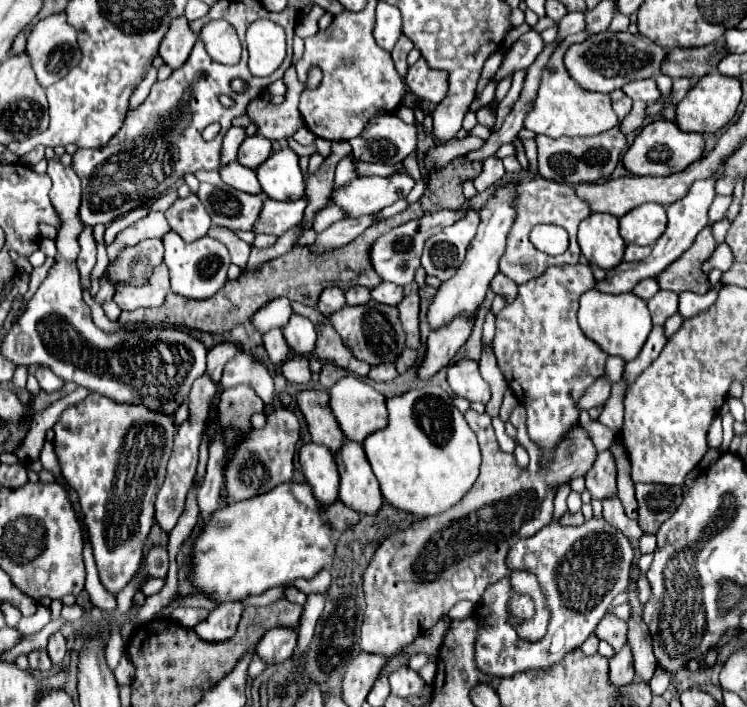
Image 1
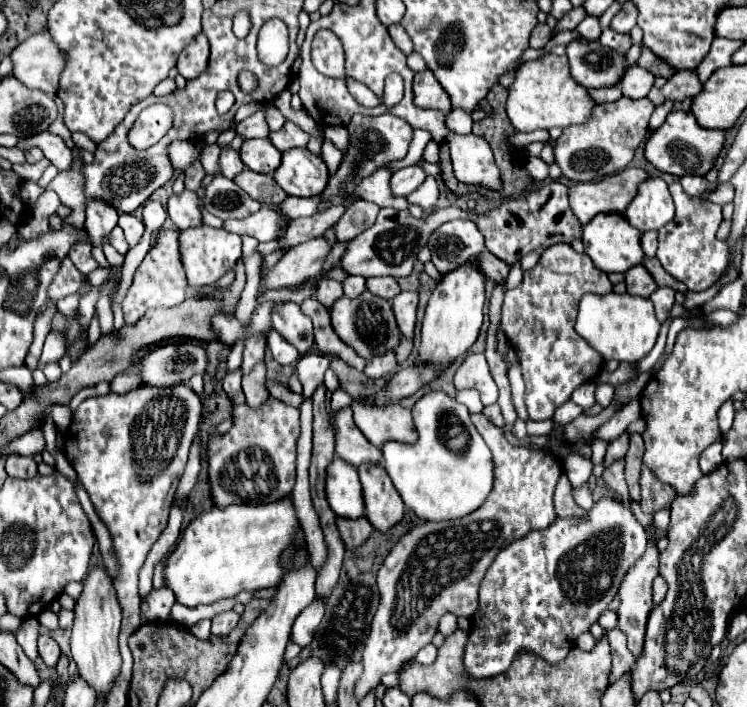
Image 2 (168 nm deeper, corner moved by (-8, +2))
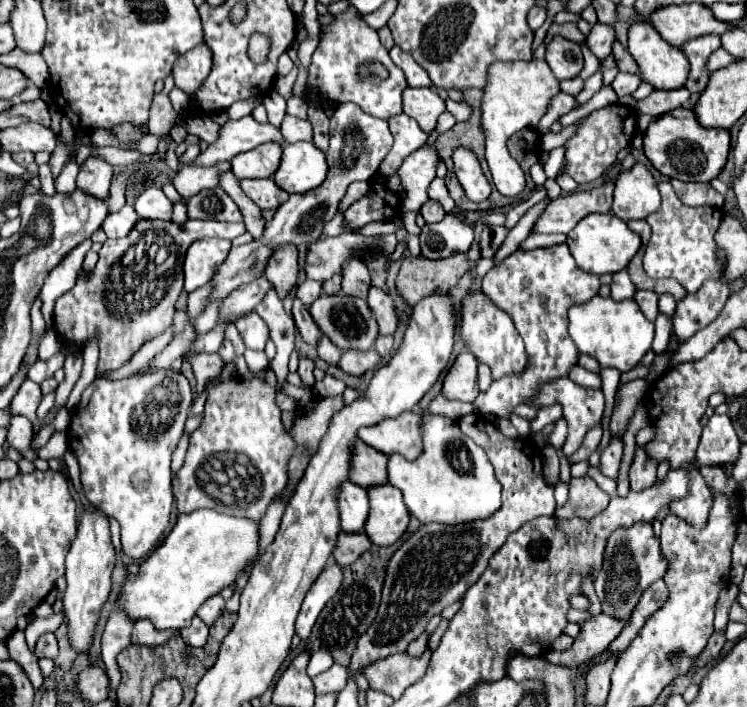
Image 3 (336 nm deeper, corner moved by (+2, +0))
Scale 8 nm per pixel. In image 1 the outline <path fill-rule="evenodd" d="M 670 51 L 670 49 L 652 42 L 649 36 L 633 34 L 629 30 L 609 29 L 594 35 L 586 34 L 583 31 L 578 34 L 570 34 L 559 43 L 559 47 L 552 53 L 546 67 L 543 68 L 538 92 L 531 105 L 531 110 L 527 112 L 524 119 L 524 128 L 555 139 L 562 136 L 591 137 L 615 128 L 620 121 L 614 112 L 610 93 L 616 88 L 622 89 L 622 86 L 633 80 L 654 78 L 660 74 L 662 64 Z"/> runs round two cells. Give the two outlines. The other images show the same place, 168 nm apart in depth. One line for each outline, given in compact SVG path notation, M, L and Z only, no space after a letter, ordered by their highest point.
M606 30L590 35L587 40L571 44L563 56L568 74L585 90L610 94L633 80L654 78L661 73L670 49L658 45L649 36L633 34L629 30Z
M583 31L578 34L570 34L559 43L552 57L543 68L539 89L536 94L531 110L527 112L524 119L524 128L539 135L546 135L549 138L569 137L591 137L619 125L620 121L613 109L613 100L610 94L595 92L582 88L565 68L563 56L571 44L587 40L589 34Z

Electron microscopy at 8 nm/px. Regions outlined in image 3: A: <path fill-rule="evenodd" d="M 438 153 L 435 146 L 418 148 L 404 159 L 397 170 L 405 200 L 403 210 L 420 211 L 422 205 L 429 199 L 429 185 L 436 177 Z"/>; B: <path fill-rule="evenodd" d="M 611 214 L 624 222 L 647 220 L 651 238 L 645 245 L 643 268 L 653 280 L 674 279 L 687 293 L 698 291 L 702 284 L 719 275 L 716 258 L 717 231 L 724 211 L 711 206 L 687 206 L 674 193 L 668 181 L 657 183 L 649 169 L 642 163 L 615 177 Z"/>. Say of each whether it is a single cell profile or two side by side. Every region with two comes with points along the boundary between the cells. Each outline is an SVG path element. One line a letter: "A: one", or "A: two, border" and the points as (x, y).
A: one
B: two, border (657, 183), (660, 194), (659, 209), (647, 219)

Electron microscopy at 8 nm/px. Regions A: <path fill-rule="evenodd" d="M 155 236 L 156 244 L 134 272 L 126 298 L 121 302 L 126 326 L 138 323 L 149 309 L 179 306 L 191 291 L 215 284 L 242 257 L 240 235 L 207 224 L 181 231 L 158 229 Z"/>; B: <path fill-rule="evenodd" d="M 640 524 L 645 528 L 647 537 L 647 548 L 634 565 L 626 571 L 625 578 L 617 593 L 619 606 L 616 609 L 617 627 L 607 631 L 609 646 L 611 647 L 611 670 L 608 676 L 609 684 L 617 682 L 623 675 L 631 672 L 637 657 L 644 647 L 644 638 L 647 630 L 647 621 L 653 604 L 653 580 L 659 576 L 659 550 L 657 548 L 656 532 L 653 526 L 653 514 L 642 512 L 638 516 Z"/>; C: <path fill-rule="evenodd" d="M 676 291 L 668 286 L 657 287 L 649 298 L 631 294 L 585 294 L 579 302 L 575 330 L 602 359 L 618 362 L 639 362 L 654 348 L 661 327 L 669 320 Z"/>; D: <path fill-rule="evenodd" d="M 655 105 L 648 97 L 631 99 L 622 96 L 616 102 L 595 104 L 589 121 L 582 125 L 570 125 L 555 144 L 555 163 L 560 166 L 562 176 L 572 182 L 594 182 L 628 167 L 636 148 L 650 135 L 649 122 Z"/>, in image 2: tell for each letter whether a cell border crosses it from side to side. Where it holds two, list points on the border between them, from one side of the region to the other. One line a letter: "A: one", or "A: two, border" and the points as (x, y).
A: two, border (180, 231), (178, 235), (178, 253), (190, 291)
B: two, border (616, 627), (625, 636), (626, 646), (636, 657)
C: two, border (648, 299), (652, 302), (655, 316), (662, 323)
D: one

